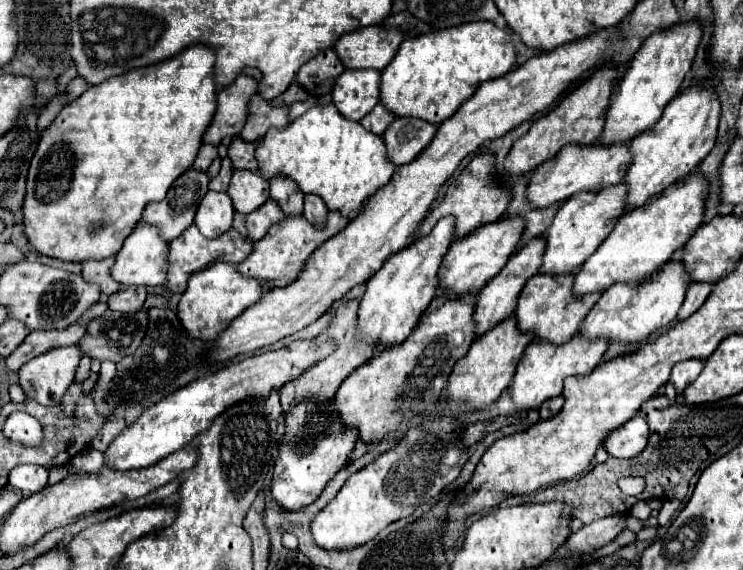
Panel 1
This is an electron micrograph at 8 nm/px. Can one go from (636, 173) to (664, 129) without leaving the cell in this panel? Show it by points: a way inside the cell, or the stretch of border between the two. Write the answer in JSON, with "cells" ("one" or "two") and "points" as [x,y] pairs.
{"cells":"one","points":[[651,167]]}

